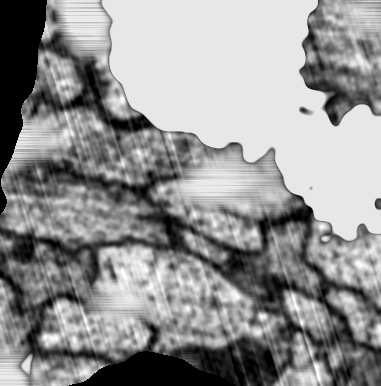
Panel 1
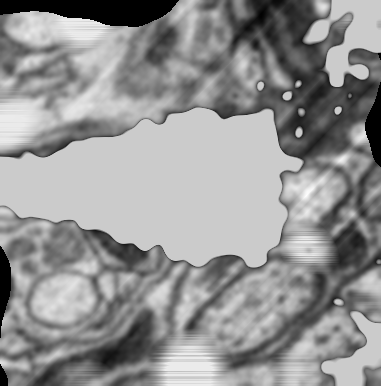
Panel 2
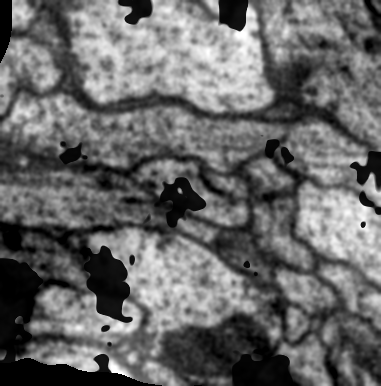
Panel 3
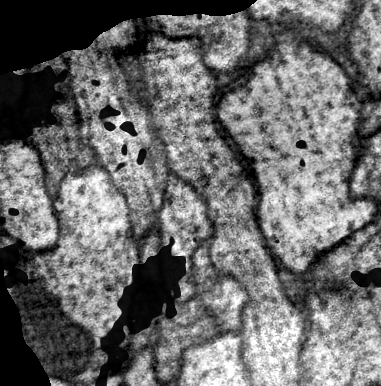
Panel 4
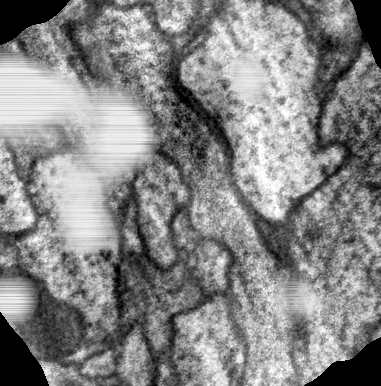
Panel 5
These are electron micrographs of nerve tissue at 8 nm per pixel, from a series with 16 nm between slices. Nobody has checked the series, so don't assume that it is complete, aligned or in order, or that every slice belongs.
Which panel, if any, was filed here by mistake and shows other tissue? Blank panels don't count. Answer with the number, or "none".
2

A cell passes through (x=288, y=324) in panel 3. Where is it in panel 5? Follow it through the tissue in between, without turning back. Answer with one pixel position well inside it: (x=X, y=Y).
(x=103, y=365)

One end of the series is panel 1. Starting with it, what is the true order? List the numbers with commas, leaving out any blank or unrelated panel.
1, 3, 4, 5

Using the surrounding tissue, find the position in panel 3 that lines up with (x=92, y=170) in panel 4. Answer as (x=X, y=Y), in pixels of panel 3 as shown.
(x=91, y=242)

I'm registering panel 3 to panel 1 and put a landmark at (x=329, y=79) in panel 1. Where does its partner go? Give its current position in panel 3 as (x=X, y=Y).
(x=307, y=52)

